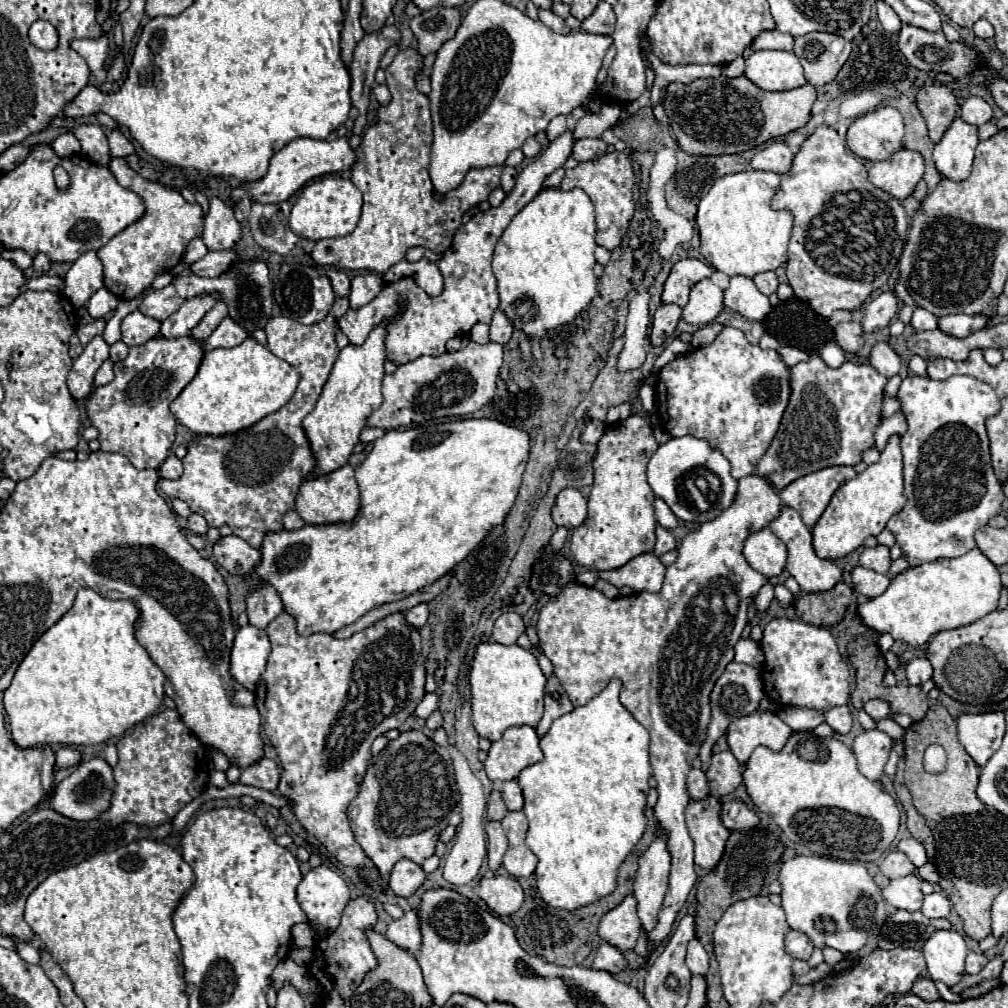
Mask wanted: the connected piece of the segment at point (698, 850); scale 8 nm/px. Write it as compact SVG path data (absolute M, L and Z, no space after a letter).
M716 796L690 800L686 808L686 826L694 840L694 862L706 870L712 870L720 862L730 836L720 814L722 802Z

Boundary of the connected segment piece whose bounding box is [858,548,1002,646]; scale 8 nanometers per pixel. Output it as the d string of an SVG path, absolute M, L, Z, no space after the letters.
M974 548L954 560L936 560L918 568L908 568L890 582L884 594L860 604L858 614L862 622L876 632L888 632L894 640L922 646L942 630L968 626L996 610L1000 590L998 568Z

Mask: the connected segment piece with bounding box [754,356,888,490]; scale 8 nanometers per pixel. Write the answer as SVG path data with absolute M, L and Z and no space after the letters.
M812 356L808 362L800 362L790 368L790 384L792 384L792 396L790 404L784 412L782 424L778 428L776 438L768 446L766 454L760 458L756 466L756 476L766 478L776 490L786 488L790 482L828 468L836 464L844 466L854 466L856 462L862 460L862 452L866 448L874 446L874 430L880 424L880 410L882 410L882 400L884 400L884 386L886 378L868 364L854 364L854 362L844 362L840 368L830 368L822 362L820 356Z

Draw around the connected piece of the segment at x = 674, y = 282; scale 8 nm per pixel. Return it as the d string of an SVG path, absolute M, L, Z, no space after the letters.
M684 258L684 260L676 262L674 268L670 270L666 284L664 284L662 302L684 306L688 302L690 288L696 282L712 276L712 272L716 272L716 270L710 264L706 264L704 260L698 260L698 258Z

